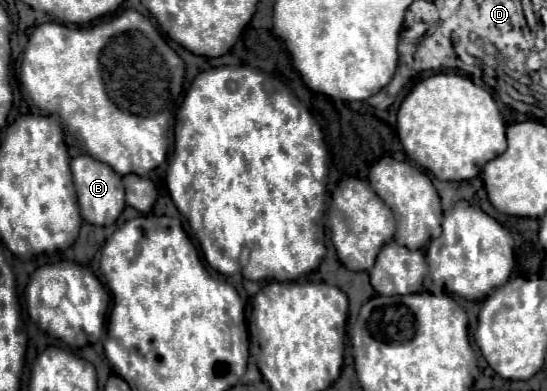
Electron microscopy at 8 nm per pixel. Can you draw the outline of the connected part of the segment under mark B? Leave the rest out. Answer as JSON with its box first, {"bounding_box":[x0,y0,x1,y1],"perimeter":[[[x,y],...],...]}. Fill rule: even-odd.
{"bounding_box":[70,155,126,225],"perimeter":[[[88,155],[74,157],[70,167],[72,167],[74,185],[76,185],[76,191],[78,191],[80,213],[84,217],[84,221],[88,221],[92,225],[112,225],[126,207],[122,177],[116,175],[110,165],[104,165],[102,161],[96,161]]]}

